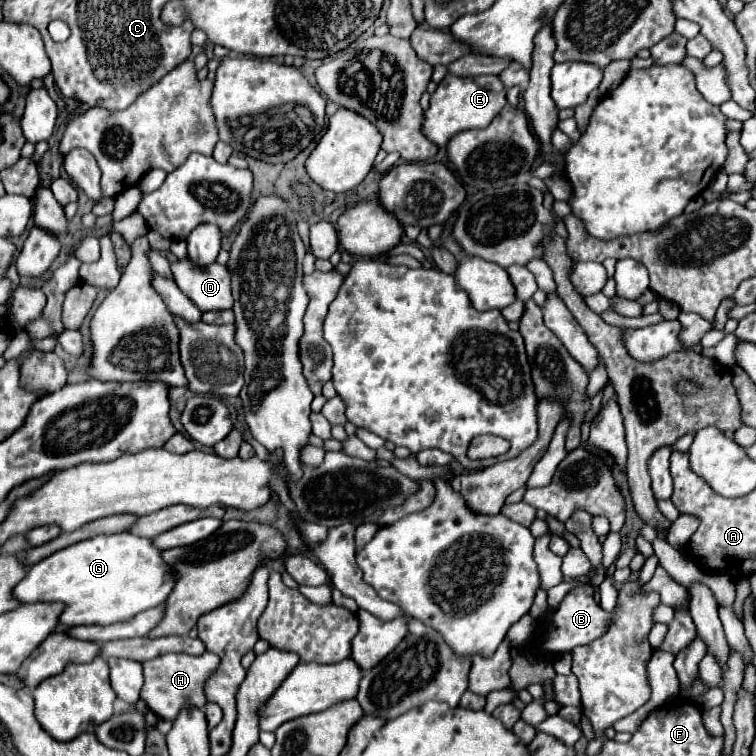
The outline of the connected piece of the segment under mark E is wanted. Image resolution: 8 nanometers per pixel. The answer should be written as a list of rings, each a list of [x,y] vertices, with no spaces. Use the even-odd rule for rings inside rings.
[[[447,73],[431,95],[427,111],[423,111],[423,135],[437,147],[445,147],[447,141],[461,131],[485,129],[505,103],[505,87],[497,75],[457,77]]]

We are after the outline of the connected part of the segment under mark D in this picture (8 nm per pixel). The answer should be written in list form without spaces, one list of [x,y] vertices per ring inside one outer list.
[[[181,259],[171,263],[171,271],[179,289],[201,311],[231,309],[231,271],[225,265],[213,263],[207,267],[195,267],[189,259]]]

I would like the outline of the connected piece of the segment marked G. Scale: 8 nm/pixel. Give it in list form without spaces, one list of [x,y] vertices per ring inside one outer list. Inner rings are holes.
[[[115,533],[115,535],[97,535],[85,541],[79,541],[51,557],[33,565],[25,577],[15,585],[13,597],[19,603],[63,603],[63,613],[59,615],[59,623],[73,625],[111,625],[115,621],[125,621],[145,609],[161,605],[173,589],[173,577],[167,579],[167,567],[159,559],[159,549],[151,545],[151,539],[135,537],[131,533]]]

